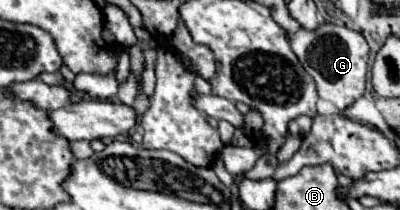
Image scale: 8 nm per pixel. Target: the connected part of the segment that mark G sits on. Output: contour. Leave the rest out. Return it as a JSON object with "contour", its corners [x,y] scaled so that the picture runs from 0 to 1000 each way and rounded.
{"contour":[[[803,110],[788,148],[748,138],[728,176],[728,224],[733,252],[748,271],[758,329],[773,348],[773,367],[783,367],[798,471],[813,471],[848,529],[858,529],[913,443],[923,224],[908,167],[898,167],[893,148],[833,110]]]}

